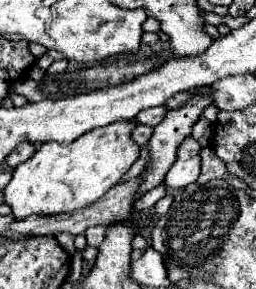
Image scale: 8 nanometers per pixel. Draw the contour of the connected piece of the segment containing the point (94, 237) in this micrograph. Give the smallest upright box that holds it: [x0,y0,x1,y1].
[84,225,106,248]

